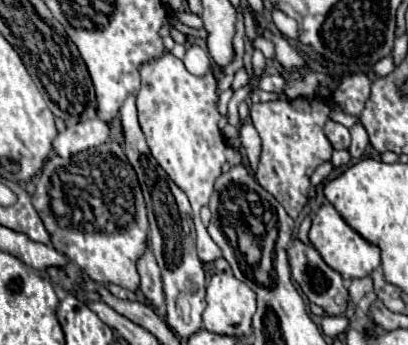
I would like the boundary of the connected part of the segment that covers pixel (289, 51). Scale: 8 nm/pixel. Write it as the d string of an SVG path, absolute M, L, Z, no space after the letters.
M260 28L260 34L262 34L264 38L268 38L270 42L274 42L274 46L276 46L276 58L278 58L278 62L280 62L284 68L304 68L302 56L296 52L294 46L290 46L290 42L288 42L286 38L274 36L274 34L272 34L270 30L266 30L266 28Z

